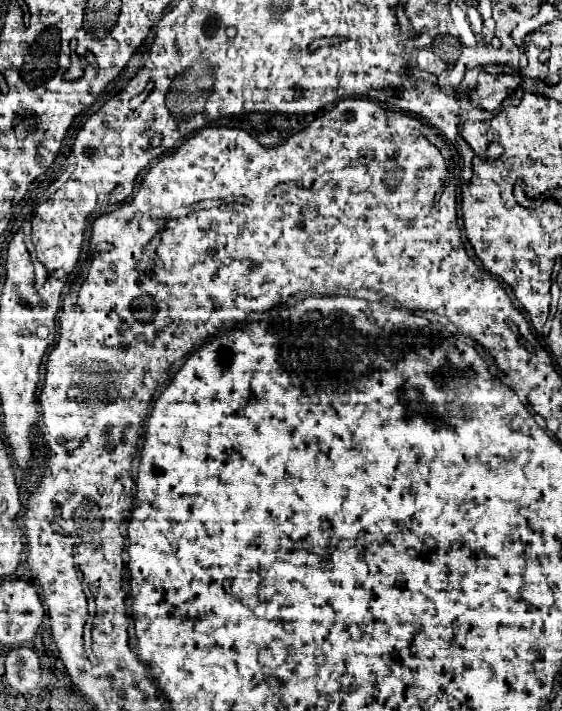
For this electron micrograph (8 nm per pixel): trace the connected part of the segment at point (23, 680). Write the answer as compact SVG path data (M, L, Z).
M16 647L6 657L6 679L18 693L28 693L38 685L38 655L28 647Z

